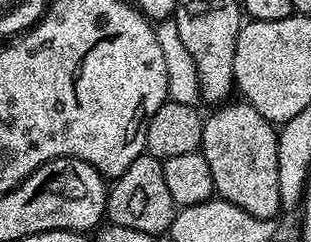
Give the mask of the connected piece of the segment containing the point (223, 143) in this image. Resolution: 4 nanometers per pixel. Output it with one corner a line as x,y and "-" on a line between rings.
226,101
204,119
201,155
211,167
216,197
243,208
253,217
276,219
282,213
279,194
279,158
276,155
278,131
250,102

